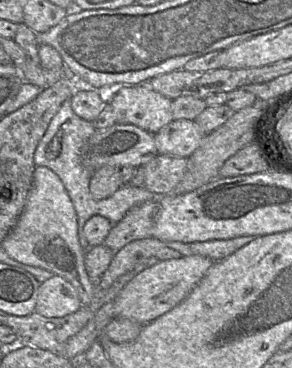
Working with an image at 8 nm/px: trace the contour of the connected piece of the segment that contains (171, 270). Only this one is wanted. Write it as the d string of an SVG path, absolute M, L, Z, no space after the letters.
M200 255L159 260L135 275L112 300L115 306L115 317L128 318L141 325L152 322L183 301L201 281L213 262Z

